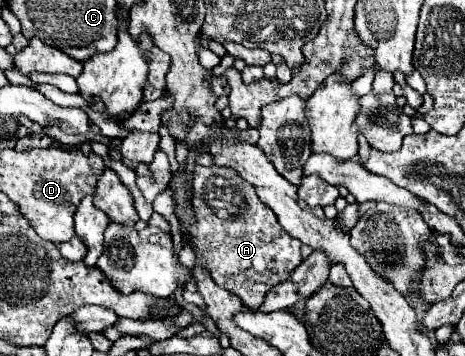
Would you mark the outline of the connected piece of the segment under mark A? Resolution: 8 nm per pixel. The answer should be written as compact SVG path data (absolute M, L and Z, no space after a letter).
M195 166L193 170L193 214L197 218L195 226L189 230L191 244L195 246L199 266L203 266L213 282L233 294L237 294L245 308L257 310L259 304L263 304L263 298L271 286L277 286L279 282L285 282L291 278L293 270L301 264L301 242L291 238L279 222L275 222L275 214L271 214L269 206L263 206L259 202L255 190L251 190L251 184L239 178L235 170L223 170L217 166L205 168Z

